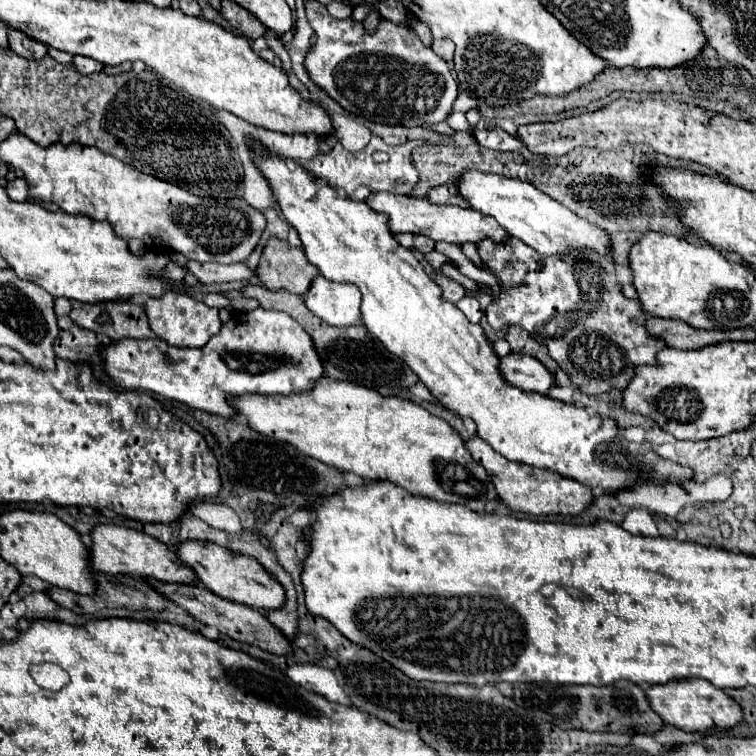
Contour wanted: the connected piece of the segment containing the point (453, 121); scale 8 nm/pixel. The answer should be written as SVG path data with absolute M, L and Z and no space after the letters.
M452 111L446 121L452 127L452 131L468 131L470 129L470 125L468 125L468 121L466 121L462 111Z

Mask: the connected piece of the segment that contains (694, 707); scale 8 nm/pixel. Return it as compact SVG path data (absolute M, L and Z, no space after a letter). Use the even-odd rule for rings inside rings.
M690 677L682 681L670 681L664 685L650 685L646 687L646 697L652 711L658 713L664 723L674 725L682 731L708 731L712 727L730 729L742 721L740 705L704 679Z

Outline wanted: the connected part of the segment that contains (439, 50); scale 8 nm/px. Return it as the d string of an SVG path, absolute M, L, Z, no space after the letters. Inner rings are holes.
M434 39L431 47L446 62L452 62L455 45L450 39Z

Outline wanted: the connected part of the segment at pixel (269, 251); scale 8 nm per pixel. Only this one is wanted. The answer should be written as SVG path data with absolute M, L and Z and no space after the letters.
M270 237L262 249L256 275L268 289L286 289L290 293L304 295L318 273L306 259L302 247L292 247L288 241Z

